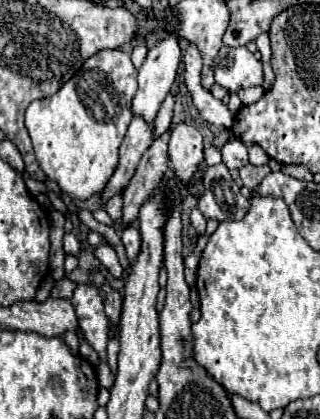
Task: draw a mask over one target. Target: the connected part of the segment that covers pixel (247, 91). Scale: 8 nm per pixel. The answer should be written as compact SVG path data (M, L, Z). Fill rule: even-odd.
M254 86L249 88L242 88L237 91L238 96L241 98L242 102L244 104L253 104L261 98L261 96L264 94L264 89L262 86Z

